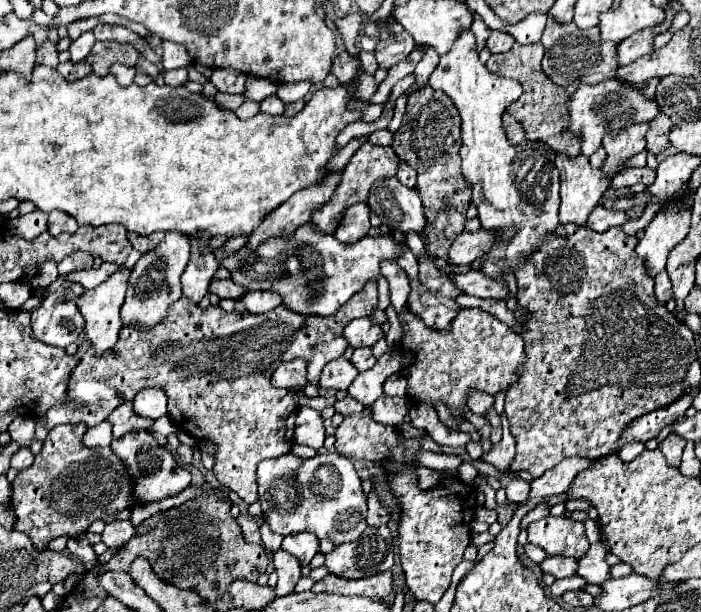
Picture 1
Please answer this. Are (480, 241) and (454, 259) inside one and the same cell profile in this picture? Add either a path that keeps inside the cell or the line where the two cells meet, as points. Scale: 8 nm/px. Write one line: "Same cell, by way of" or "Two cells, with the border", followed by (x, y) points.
Same cell, by way of (466, 246)

